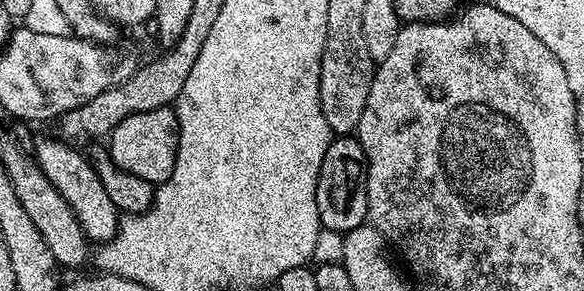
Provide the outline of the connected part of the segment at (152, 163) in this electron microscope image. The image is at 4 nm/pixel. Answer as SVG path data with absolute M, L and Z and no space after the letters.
M173 107L144 110L120 122L108 137L108 151L112 162L130 174L137 174L154 185L162 184L174 169L178 153L178 114Z

